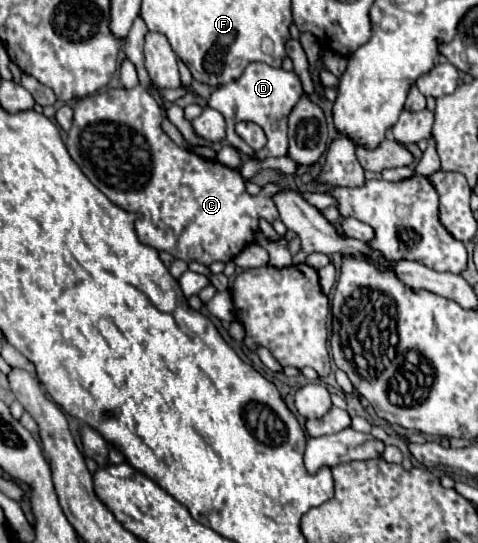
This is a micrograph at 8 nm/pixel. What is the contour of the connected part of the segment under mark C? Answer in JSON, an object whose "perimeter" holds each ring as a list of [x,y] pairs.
{"perimeter":[[[136,18],[132,30],[126,36],[126,46],[124,46],[128,60],[132,60],[132,64],[138,70],[138,80],[140,80],[138,86],[132,90],[108,90],[78,100],[74,108],[74,124],[66,138],[66,148],[72,160],[88,176],[88,180],[100,192],[104,192],[110,198],[110,202],[114,202],[126,212],[136,212],[134,228],[142,244],[148,244],[156,250],[166,250],[174,258],[180,258],[184,262],[196,260],[206,266],[210,266],[216,260],[228,262],[252,242],[260,216],[266,218],[268,222],[278,218],[272,196],[276,192],[289,189],[267,184],[258,195],[250,196],[246,192],[246,184],[242,176],[236,170],[226,168],[216,160],[206,160],[194,152],[186,152],[168,138],[168,134],[162,130],[162,120],[164,120],[162,110],[154,100],[154,96],[148,92],[148,72],[144,68],[144,52],[142,52],[146,32],[148,28],[144,20]]]}

